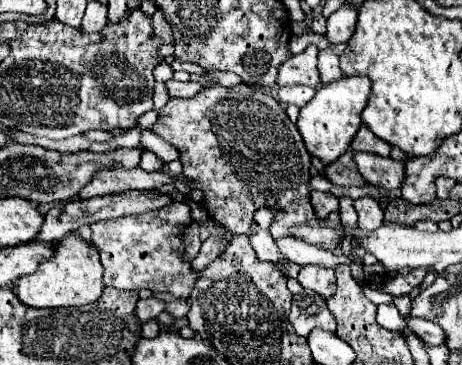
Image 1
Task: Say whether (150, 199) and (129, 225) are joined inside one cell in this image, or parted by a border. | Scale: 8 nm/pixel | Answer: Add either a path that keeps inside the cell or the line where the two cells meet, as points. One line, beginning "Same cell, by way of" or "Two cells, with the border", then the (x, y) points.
Two cells, with the border (91, 226), (96, 222), (113, 220), (125, 215), (142, 215), (148, 211), (164, 208), (164, 206), (167, 206), (172, 201)

